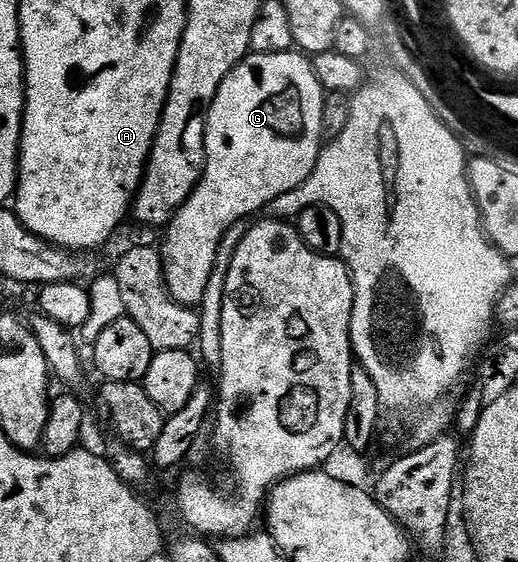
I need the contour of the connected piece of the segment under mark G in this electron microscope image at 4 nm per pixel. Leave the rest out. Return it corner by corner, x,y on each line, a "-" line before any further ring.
295,49
268,55
248,54
231,70
229,77
221,81
221,89
217,89
217,97
207,114
203,176
167,224
167,236
161,246
167,292
182,307
195,309
200,306
209,275
220,258
219,242
226,237
227,230
246,215
258,216
270,203
277,201
277,197
288,195
301,186
309,173
313,173
313,165
317,165
319,152
325,146
322,131
324,96
314,62

